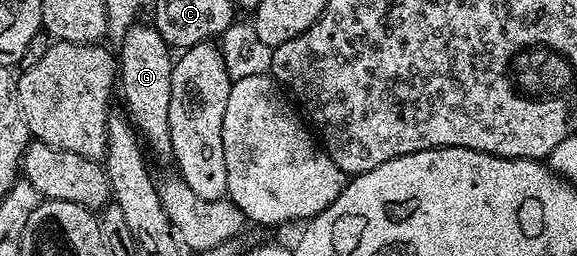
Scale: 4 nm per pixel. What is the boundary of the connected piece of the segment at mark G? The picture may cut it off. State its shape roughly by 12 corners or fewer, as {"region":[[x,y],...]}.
{"region":[[149,22],[119,42],[119,92],[148,151],[172,161],[174,57]]}

